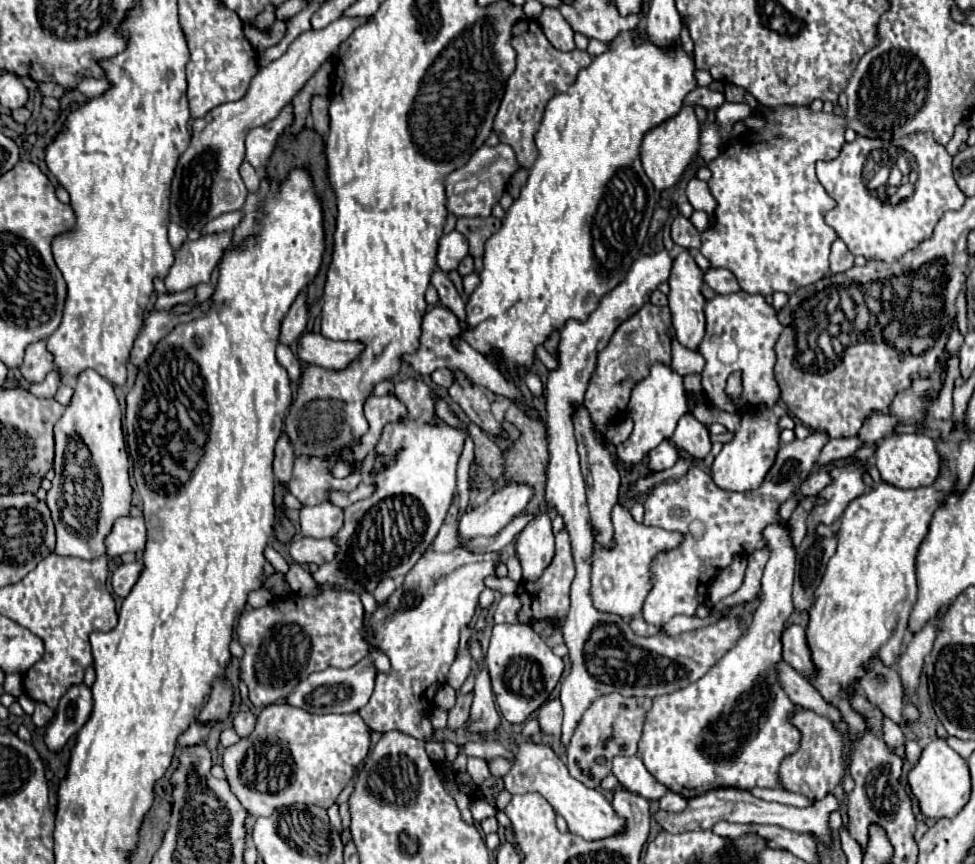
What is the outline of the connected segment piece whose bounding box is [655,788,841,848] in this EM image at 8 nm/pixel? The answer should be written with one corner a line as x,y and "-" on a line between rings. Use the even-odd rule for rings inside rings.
715,788
715,790
709,790
705,794
699,794
697,798
691,798
689,806
683,812
669,814
669,812
659,810
655,814
655,818
657,818
661,828
665,828
667,832
673,832
673,834
687,832
687,830
707,830
719,820
739,822
739,824
777,824
777,826
783,826
787,830
813,832
823,842
823,846
831,848
833,836
831,836
831,828
829,828
829,816
835,810
839,810
839,806
841,806
841,802
833,794
827,794
823,800
815,800
807,808
797,808
797,806
787,806
787,804
777,804
777,802
765,802
761,798
755,798
753,794
749,794
745,790

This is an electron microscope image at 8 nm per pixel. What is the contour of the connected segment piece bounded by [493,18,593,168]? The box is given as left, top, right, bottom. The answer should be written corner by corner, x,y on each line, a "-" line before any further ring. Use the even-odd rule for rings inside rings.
525,18
515,26
513,48
517,50
517,68
507,82
505,98
495,116
493,130
497,130
501,142
509,144
515,150
517,162
523,168
531,168
537,156
537,148
533,146
533,136
541,126
541,118
547,102
555,94
567,92
573,86
579,70
587,68
593,58
581,50
571,50
571,52
555,50
545,38
537,20
531,20
531,18

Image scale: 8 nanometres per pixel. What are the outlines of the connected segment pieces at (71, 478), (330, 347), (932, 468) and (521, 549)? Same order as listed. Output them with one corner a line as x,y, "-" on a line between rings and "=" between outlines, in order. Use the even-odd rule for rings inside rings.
85,370
77,378
73,400
55,424
53,470
55,478
45,502
55,522
55,552
81,560
105,556
105,538
111,534
115,520
131,514
133,488
121,430
121,408
113,386
95,370
=
303,333
297,342
297,354
303,362
315,364
327,370
343,370
361,358
365,350
363,342
329,340
320,333
=
923,432
893,434
893,436
885,438
877,448
877,468
879,468
883,482
887,482
891,486
921,488
921,486
931,486
937,480
939,468
941,468
941,458
939,458
935,442
927,434
923,434
=
547,514
535,516
519,534
517,558
523,568
521,582
535,582
555,556
555,542
551,520

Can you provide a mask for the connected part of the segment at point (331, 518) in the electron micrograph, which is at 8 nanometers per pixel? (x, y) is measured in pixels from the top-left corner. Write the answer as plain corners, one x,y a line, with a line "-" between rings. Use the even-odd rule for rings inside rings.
321,502
317,506
305,506
299,514
301,534
307,538
331,538
343,526
343,510

